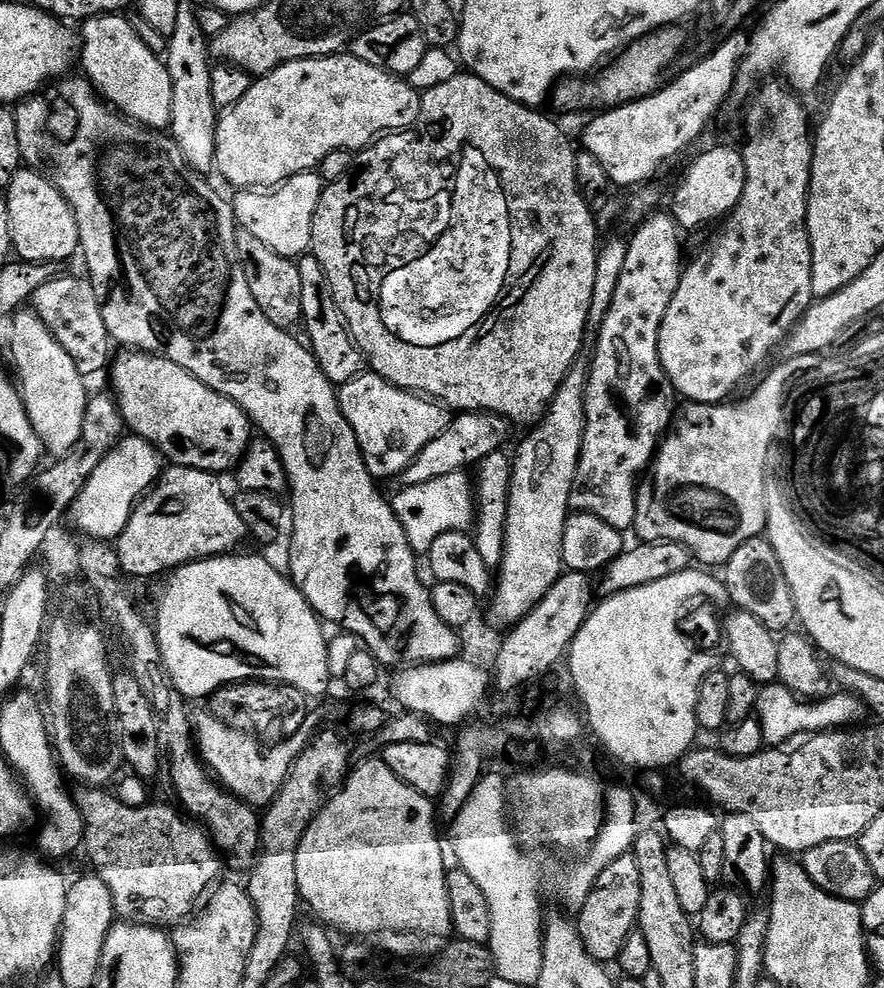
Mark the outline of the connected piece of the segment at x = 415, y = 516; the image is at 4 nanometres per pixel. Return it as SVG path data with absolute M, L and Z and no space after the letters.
M467 471L446 474L442 478L434 478L434 482L422 482L422 486L401 487L400 493L391 497L390 503L398 522L406 530L406 538L410 542L412 549L416 551L417 557L427 557L429 550L434 546L434 542L442 534L447 532L462 532L471 529L474 524L476 514L476 501L474 499L474 484L468 476Z

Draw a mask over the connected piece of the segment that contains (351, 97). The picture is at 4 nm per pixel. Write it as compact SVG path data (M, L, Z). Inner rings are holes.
M337 54L334 56L315 56L313 60L295 60L278 66L267 76L253 79L250 90L242 94L242 98L231 108L227 109L216 122L216 166L215 171L221 172L236 190L267 190L275 188L284 180L296 176L299 172L310 172L319 169L320 163L326 154L334 154L334 150L363 150L369 144L375 144L385 134L395 134L415 128L416 121L420 118L421 93L412 86L405 77L395 76L392 72L378 70L378 66L370 66L370 62L362 62L362 58L351 54Z

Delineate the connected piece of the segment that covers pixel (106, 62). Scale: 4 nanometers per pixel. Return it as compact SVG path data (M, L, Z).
M120 14L93 16L83 21L82 47L78 56L84 59L83 75L91 80L93 89L117 112L146 128L164 130L170 122L172 83L168 65L138 38L131 19Z

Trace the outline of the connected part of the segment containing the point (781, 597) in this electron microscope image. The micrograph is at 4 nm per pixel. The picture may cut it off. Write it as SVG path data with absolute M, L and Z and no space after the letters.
M764 536L750 538L750 542L742 542L738 550L722 565L722 583L728 592L728 600L736 603L741 612L754 614L766 630L773 634L784 634L797 623L794 594L790 594L790 582L786 582L786 574L782 574L782 562L778 562L778 554L774 554L774 546Z

